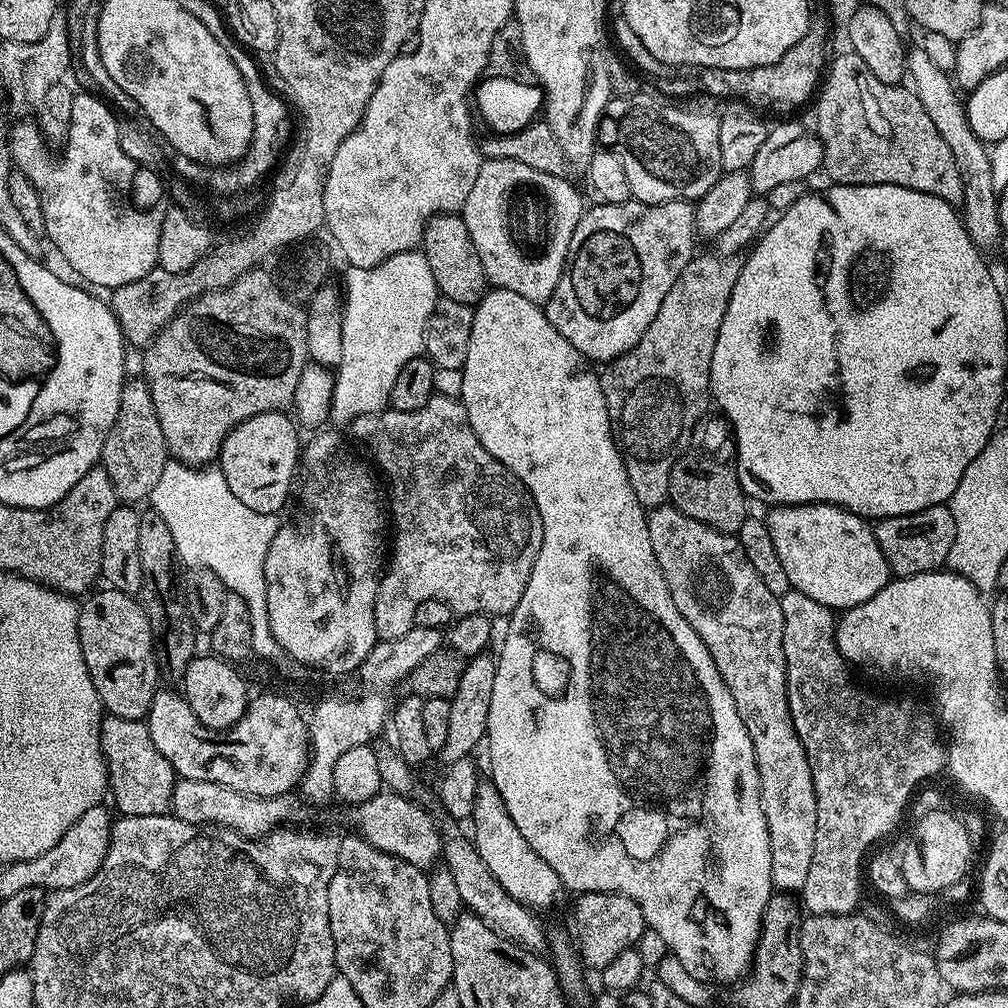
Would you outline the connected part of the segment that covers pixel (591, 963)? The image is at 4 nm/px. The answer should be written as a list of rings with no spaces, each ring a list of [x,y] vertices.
[[[582,892],[576,900],[576,932],[580,959],[589,969],[603,970],[622,950],[635,948],[646,927],[644,915],[636,900],[617,892]]]

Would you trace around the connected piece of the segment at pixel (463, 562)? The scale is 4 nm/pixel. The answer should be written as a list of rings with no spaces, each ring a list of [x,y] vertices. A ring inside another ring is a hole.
[[[439,394],[430,398],[422,410],[406,410],[405,412],[394,412],[385,410],[366,414],[354,418],[350,425],[350,431],[368,447],[370,455],[376,459],[375,467],[388,475],[388,488],[392,491],[390,496],[390,520],[396,523],[396,537],[390,540],[390,563],[386,571],[380,577],[380,585],[376,591],[376,601],[374,602],[374,626],[379,639],[393,640],[402,638],[406,630],[414,627],[414,610],[419,603],[427,602],[430,599],[437,599],[438,602],[447,602],[452,607],[453,613],[460,616],[470,614],[483,614],[489,618],[496,616],[507,617],[518,606],[522,594],[526,590],[526,582],[530,582],[530,574],[534,570],[534,562],[538,558],[538,550],[542,546],[542,534],[544,533],[544,523],[536,509],[536,503],[526,485],[515,476],[482,442],[478,442],[478,434],[474,434],[474,426],[470,426],[470,418],[466,414],[466,406],[460,403],[457,397],[441,396]]]

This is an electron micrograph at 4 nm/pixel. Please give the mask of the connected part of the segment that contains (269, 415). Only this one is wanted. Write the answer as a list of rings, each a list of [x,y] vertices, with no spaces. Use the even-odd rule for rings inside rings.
[[[283,411],[279,412],[263,412],[257,416],[252,416],[248,420],[243,420],[237,428],[232,428],[228,432],[227,438],[224,440],[224,445],[220,447],[220,454],[218,457],[218,467],[222,475],[226,478],[226,486],[230,486],[230,494],[234,494],[234,498],[238,498],[238,502],[242,502],[242,506],[250,506],[250,510],[258,510],[262,514],[270,514],[271,512],[279,513],[280,507],[288,500],[288,491],[292,488],[292,479],[296,476],[296,468],[298,472],[298,465],[302,460],[302,440],[300,444],[300,436],[296,433],[298,431],[297,425],[294,423],[291,415],[285,414]]]

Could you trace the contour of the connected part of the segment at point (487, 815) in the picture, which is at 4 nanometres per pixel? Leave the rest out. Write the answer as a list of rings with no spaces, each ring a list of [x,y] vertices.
[[[481,782],[478,786],[470,824],[473,824],[470,839],[476,845],[476,853],[482,862],[486,862],[486,868],[494,874],[494,878],[498,878],[498,886],[502,886],[510,898],[533,910],[546,908],[559,898],[562,885],[558,874],[554,874],[546,858],[538,858],[534,846],[522,838],[518,826],[514,826],[514,818],[510,818],[502,802],[502,794],[498,794],[492,783]]]

